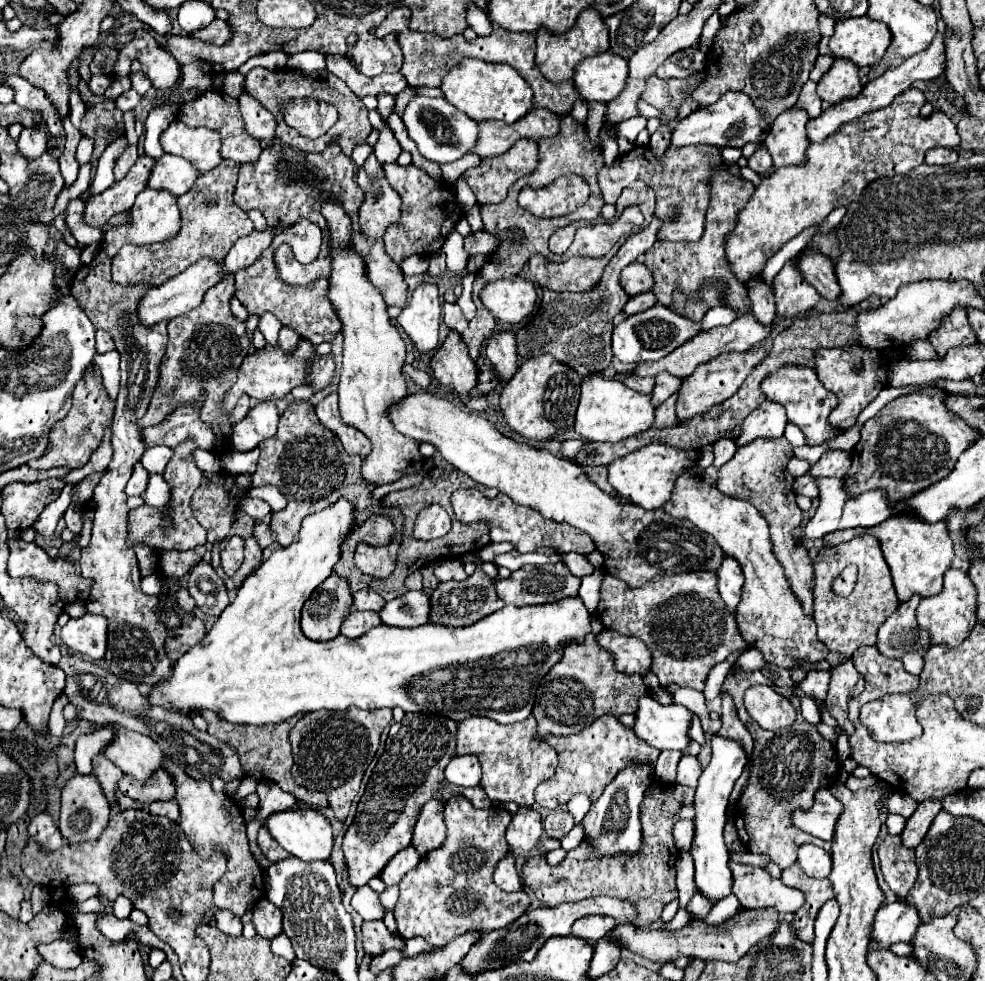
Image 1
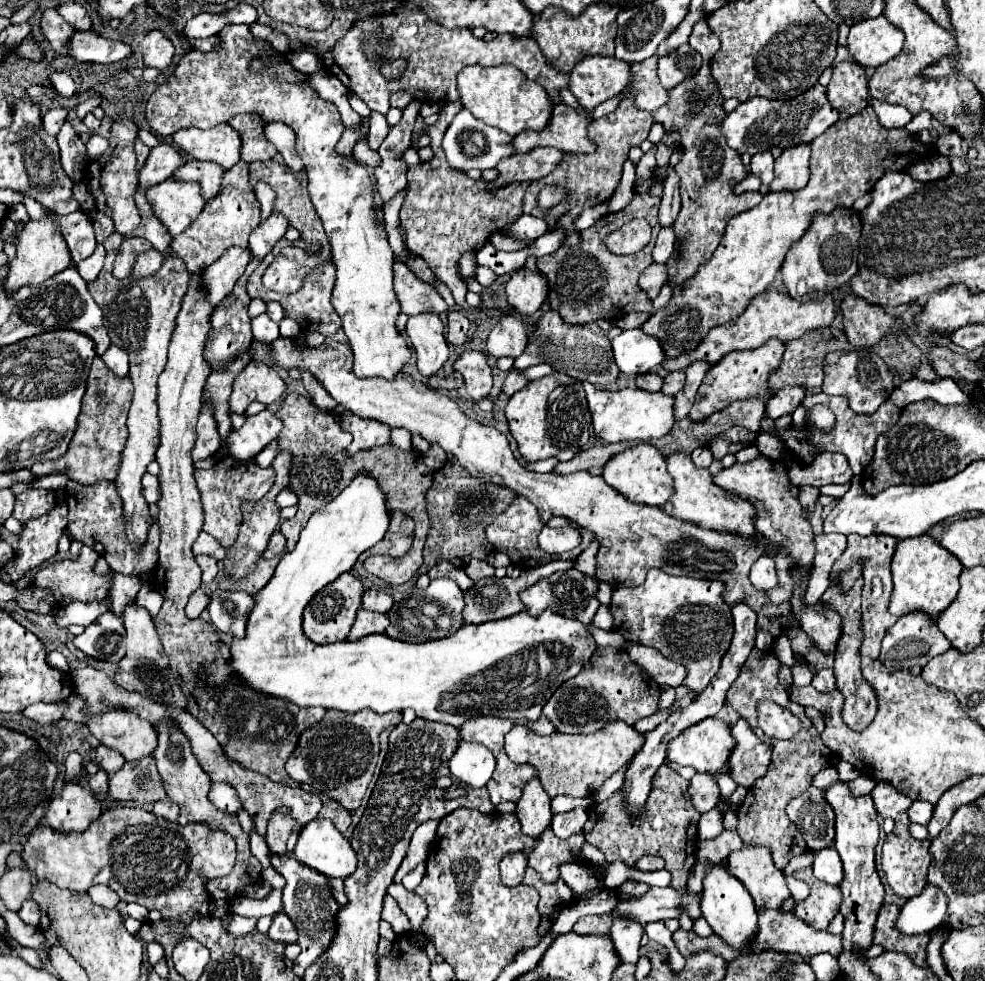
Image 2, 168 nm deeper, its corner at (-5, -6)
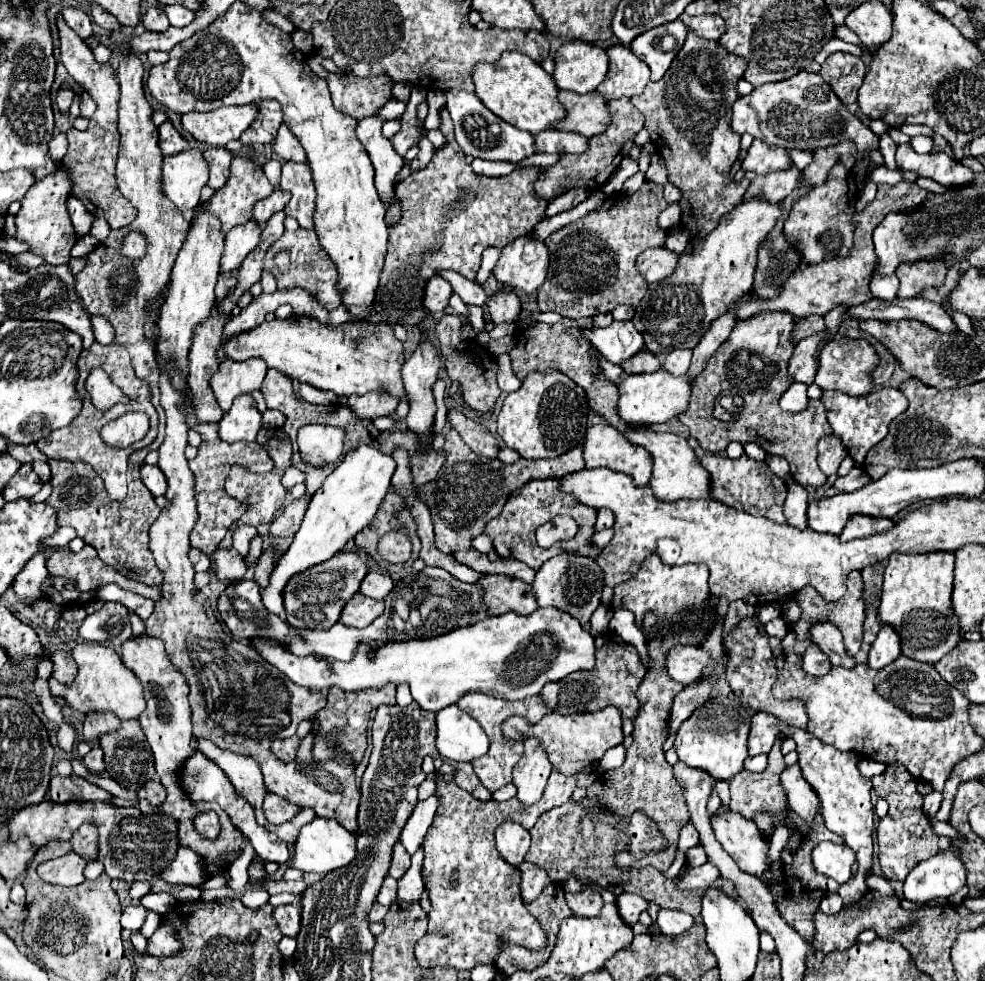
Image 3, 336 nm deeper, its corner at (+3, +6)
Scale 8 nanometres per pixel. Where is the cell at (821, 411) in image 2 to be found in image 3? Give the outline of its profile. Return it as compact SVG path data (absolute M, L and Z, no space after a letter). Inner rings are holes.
M769 310L765 314L755 314L745 322L737 322L727 342L709 358L707 368L697 376L691 406L679 420L691 430L691 436L699 440L699 446L707 452L725 452L727 444L737 440L741 444L755 442L767 454L783 456L791 466L791 476L803 488L819 488L825 484L827 476L817 466L817 442L823 436L832 434L826 417L826 408L821 400L809 399L809 406L799 414L789 414L779 408L783 392L793 384L789 382L787 364L795 350L791 330L793 314L781 314ZM721 392L739 392L745 406L733 424L719 422L711 416L713 402Z

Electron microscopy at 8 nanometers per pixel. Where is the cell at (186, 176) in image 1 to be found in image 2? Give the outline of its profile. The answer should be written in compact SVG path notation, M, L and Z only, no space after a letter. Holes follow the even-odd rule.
M189 160L183 166L179 166L179 170L173 172L173 180L197 182L201 186L201 196L205 200L211 200L219 190L219 182L221 182L223 172L225 170L213 162Z

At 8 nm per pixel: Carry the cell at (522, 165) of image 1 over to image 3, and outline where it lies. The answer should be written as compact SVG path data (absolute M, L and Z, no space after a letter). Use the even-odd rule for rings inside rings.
M545 130L535 136L539 152L573 152L581 154L589 146L589 138L567 130Z

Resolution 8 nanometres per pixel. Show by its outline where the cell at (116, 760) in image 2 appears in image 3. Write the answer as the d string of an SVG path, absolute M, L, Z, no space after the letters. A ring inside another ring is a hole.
M101 712L101 714L87 714L85 724L83 724L83 736L87 742L95 742L101 734L117 730L119 726L119 718L115 714L109 712Z

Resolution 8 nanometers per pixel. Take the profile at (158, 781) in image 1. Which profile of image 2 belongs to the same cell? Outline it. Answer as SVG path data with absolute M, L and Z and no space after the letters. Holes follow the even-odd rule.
M153 758L125 762L125 766L109 778L109 796L113 800L153 804L165 800L165 788Z

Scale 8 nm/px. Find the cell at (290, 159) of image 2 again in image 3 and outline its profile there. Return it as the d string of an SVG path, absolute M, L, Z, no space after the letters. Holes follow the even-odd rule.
M281 124L279 134L273 142L273 150L277 152L277 156L281 160L291 160L291 162L303 162L305 164L305 150L301 146L301 142L297 142L297 138L287 130L285 124Z

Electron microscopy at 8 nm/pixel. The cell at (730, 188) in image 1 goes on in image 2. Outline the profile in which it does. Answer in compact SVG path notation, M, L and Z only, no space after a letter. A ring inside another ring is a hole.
M703 62L699 72L669 90L669 102L653 112L653 122L661 122L665 130L677 130L681 134L681 148L685 152L681 162L675 166L681 178L681 212L671 226L677 234L675 252L665 262L669 286L673 288L681 286L681 282L691 278L697 268L713 256L725 234L727 220L757 206L763 198L761 192L733 192L733 184L743 182L747 178L747 170L741 164L741 154L731 150L719 132L719 122L725 118L721 104L723 98L711 78L709 62Z

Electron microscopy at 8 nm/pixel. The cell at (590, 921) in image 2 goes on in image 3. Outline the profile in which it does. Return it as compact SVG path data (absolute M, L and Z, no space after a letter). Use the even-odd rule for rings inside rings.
M583 888L579 892L565 892L567 904L575 916L597 916L601 912L601 894L593 888Z

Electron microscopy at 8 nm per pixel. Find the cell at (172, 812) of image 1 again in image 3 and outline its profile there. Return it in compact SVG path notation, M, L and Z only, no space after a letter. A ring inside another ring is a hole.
M151 780L151 782L145 782L145 786L141 786L141 790L137 790L137 796L149 800L153 806L161 806L165 802L167 792L165 792L161 782Z

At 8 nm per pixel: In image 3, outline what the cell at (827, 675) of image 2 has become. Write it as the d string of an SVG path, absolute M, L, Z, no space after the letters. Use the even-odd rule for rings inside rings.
M811 644L803 654L803 668L813 676L823 676L831 668L831 662L817 644Z

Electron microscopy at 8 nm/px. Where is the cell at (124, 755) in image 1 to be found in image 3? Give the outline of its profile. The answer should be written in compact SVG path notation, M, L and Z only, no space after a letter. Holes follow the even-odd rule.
M77 644L73 648L73 658L79 666L79 672L73 680L71 686L63 686L55 682L55 678L49 678L49 688L53 696L63 696L73 710L89 714L95 710L111 710L115 712L121 720L131 720L139 718L139 714L145 710L145 700L143 700L143 686L141 682L133 676L131 670L127 670L119 658L119 654L105 644Z

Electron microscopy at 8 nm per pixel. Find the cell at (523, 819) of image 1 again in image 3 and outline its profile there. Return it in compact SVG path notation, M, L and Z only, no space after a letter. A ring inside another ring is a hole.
M527 738L525 752L513 768L513 784L517 786L517 798L525 806L535 804L543 796L551 770L553 766L543 746L537 742L537 738Z

